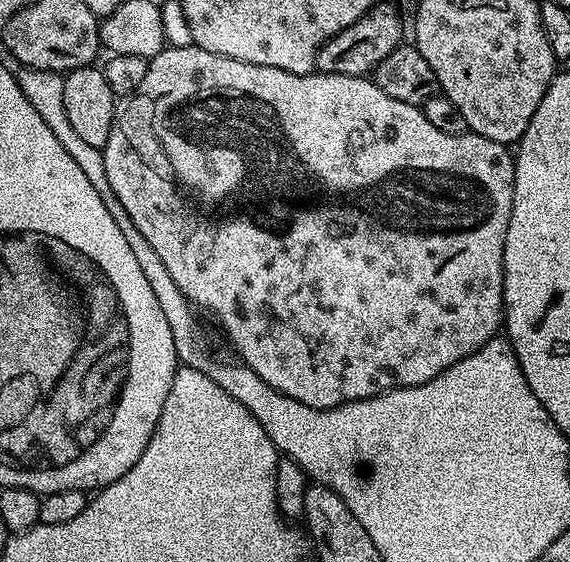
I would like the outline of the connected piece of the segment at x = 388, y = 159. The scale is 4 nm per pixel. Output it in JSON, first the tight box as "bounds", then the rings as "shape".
{"bounds":[104,44,516,410],"shape":[[[185,44],[185,46],[169,45],[161,54],[154,55],[148,63],[146,77],[142,84],[133,94],[128,94],[119,99],[114,112],[114,124],[110,128],[110,140],[106,140],[104,145],[104,163],[106,164],[106,180],[110,180],[110,188],[114,196],[118,196],[122,208],[134,222],[134,228],[146,236],[146,244],[158,252],[162,259],[162,264],[166,264],[166,272],[170,272],[170,277],[174,284],[185,296],[189,303],[197,311],[212,314],[216,313],[216,318],[220,321],[220,326],[224,329],[224,334],[228,337],[230,345],[236,349],[235,357],[243,365],[248,366],[270,388],[274,388],[278,393],[290,396],[290,400],[298,400],[310,408],[325,410],[341,406],[343,402],[353,402],[369,398],[375,394],[383,394],[385,390],[396,390],[400,386],[417,386],[426,384],[426,380],[434,380],[446,368],[458,364],[468,354],[473,354],[479,346],[484,346],[487,342],[501,333],[504,320],[504,241],[506,240],[506,228],[510,220],[512,211],[512,181],[514,180],[514,168],[516,159],[513,151],[503,142],[486,140],[486,136],[478,136],[471,132],[462,134],[451,134],[441,132],[426,120],[423,109],[410,104],[402,104],[402,100],[394,100],[394,96],[386,96],[382,88],[378,88],[371,77],[342,76],[341,74],[322,74],[313,72],[310,74],[295,74],[286,72],[282,68],[270,68],[262,64],[250,64],[237,58],[227,58],[206,52],[202,48]]]}

